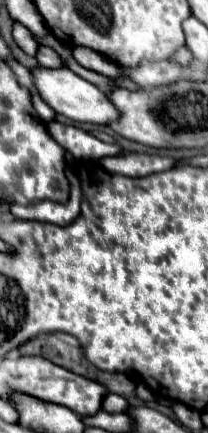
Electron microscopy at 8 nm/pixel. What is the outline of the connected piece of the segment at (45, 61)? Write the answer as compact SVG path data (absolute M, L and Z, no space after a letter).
M39 46L39 54L35 58L43 68L61 68L63 66L59 54L53 52L51 48L45 48L45 46Z

